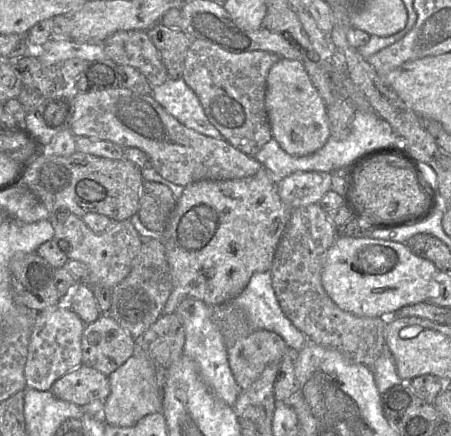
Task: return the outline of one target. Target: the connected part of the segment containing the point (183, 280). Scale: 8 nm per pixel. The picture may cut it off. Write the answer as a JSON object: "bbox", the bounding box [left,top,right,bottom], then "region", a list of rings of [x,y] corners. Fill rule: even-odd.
{"bbox":[159,167,291,307],"region":[[[262,167],[255,175],[233,180],[201,180],[184,187],[159,239],[165,248],[173,287],[184,297],[217,307],[237,298],[255,273],[270,271],[291,211],[280,199],[277,184]]]}

